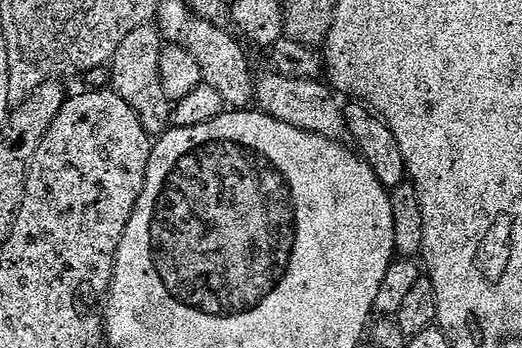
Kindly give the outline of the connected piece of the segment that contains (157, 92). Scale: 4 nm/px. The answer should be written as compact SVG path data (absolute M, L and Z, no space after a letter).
M155 24L138 27L138 31L130 31L126 39L118 47L118 51L110 62L110 89L117 93L138 115L142 127L147 131L148 136L159 139L173 128L172 107L173 100L166 95L162 87L162 71L159 64L162 60L164 45L160 36L159 28Z

